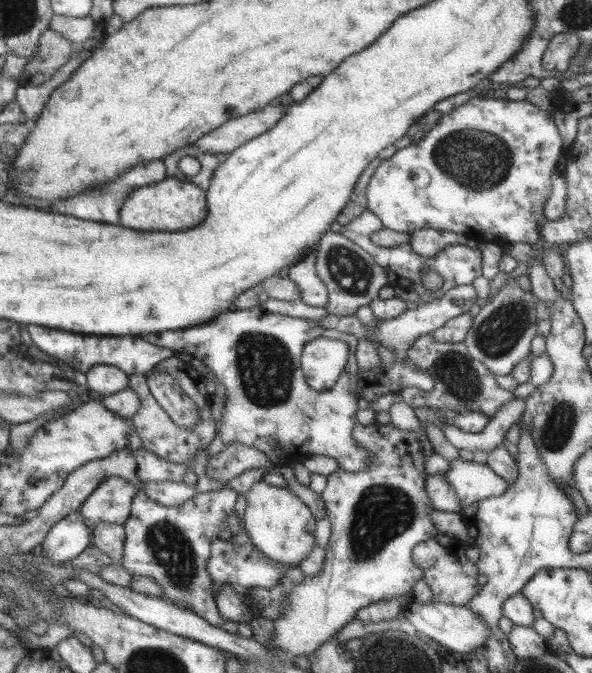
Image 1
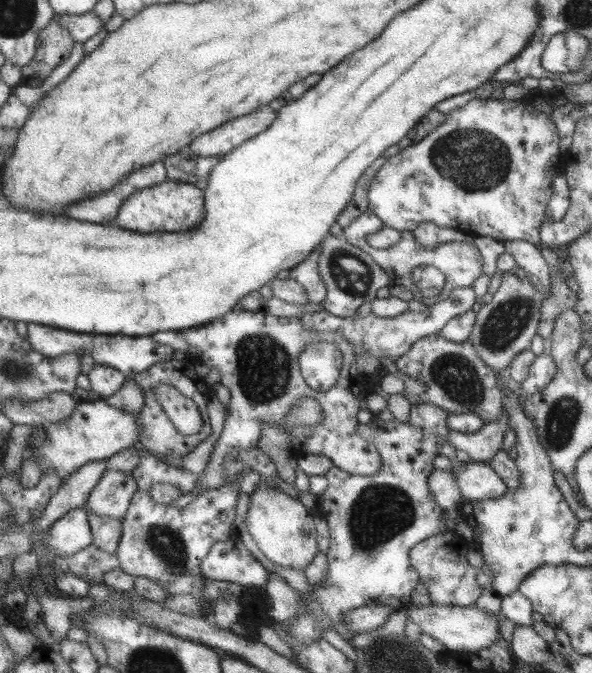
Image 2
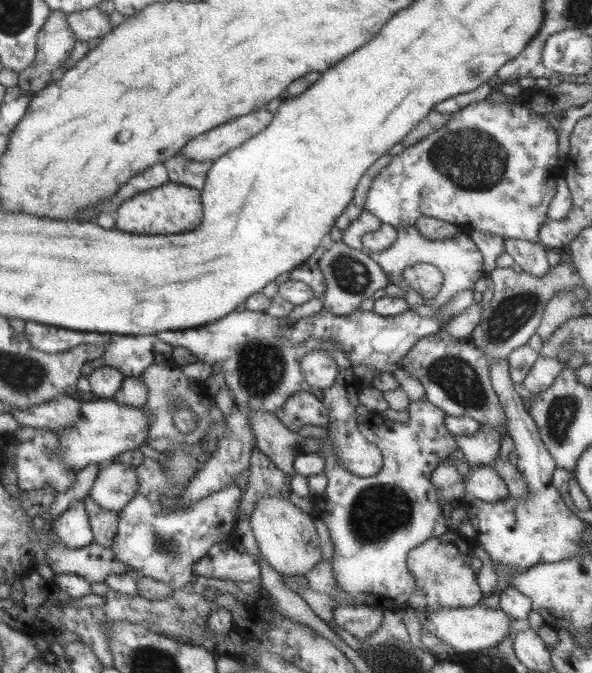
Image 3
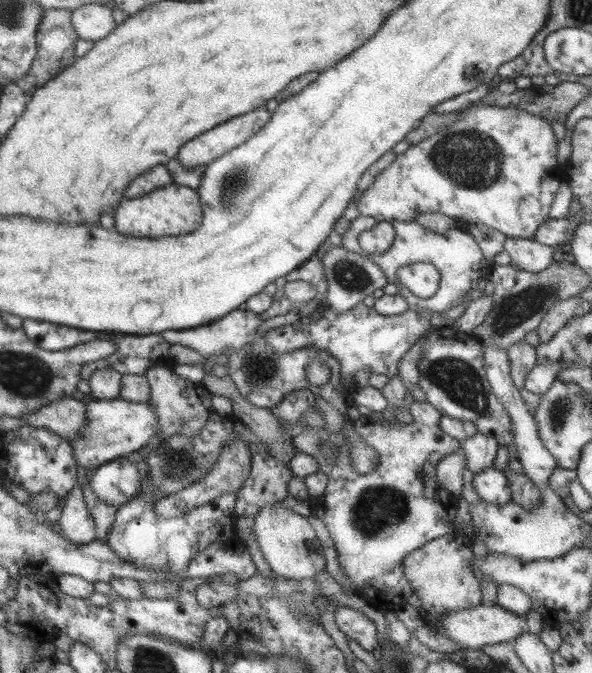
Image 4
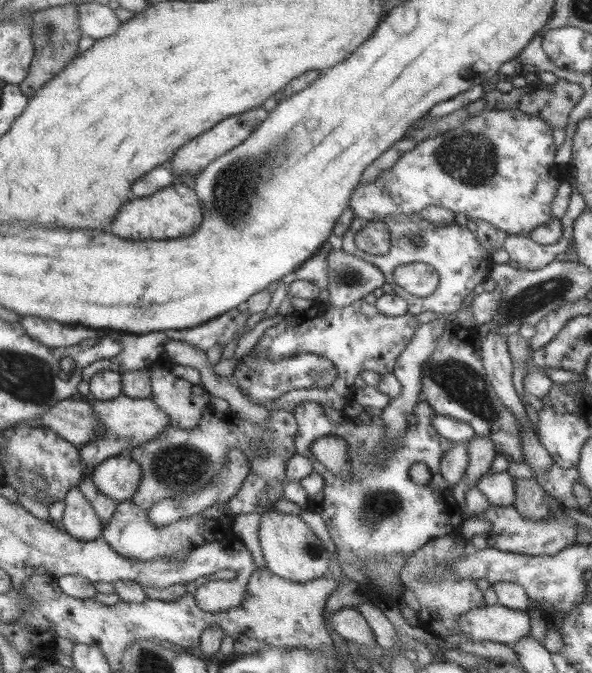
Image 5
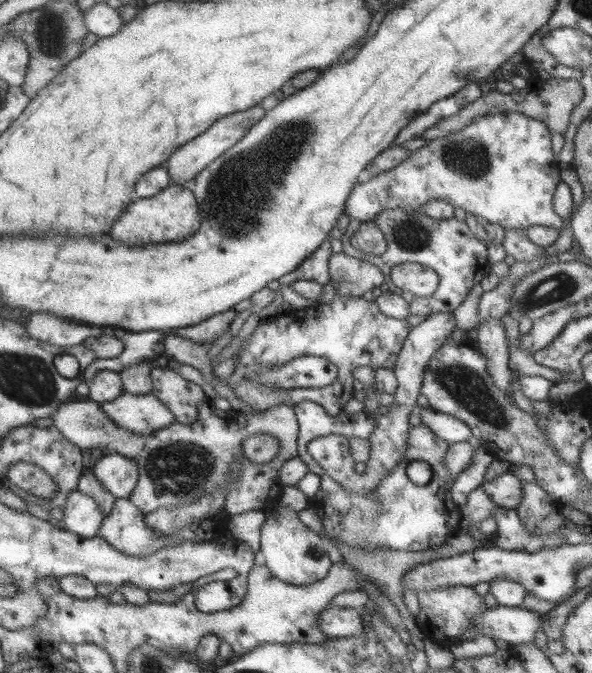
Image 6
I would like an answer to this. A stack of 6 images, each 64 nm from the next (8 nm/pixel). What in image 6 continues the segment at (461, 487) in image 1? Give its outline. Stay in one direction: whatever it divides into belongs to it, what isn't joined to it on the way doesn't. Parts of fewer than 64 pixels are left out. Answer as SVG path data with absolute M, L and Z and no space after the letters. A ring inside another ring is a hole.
M506 471L491 480L485 480L481 488L489 498L505 509L515 509L521 502L522 481L519 481L511 472Z

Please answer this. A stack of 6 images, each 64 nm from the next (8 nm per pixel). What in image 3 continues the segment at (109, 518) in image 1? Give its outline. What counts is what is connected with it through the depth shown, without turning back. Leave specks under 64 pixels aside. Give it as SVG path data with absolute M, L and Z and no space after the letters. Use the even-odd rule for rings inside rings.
M108 463L97 471L88 493L97 506L117 514L134 497L138 486L136 467Z

